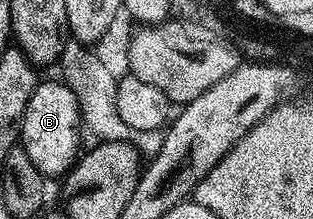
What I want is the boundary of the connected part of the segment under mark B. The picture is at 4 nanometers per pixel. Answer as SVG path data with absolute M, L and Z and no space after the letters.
M49 79L45 83L44 80L38 82L35 93L31 93L31 101L27 101L27 109L19 124L19 143L25 148L27 157L31 157L31 161L35 161L35 169L39 169L46 177L53 177L53 175L61 177L79 158L77 146L81 143L81 135L77 130L82 130L82 127L83 109L79 104L78 92L68 82L56 83L55 80Z

